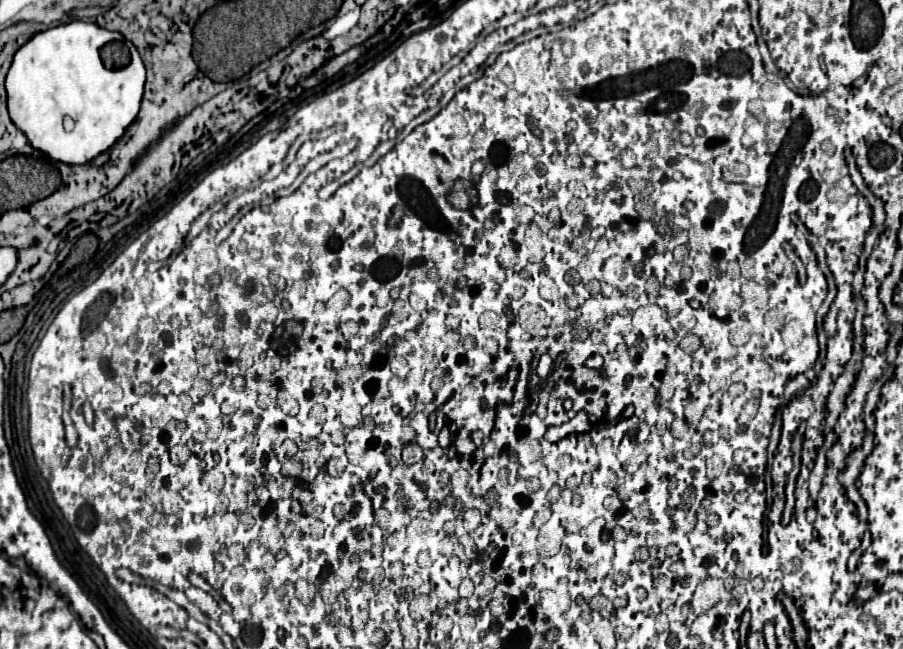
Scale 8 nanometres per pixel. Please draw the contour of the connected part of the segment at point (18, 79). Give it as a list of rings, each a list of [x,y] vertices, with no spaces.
[[[74,20],[36,34],[14,54],[14,62],[6,76],[7,108],[12,122],[26,134],[36,150],[64,164],[86,164],[98,154],[106,152],[132,124],[140,110],[146,68],[134,45],[128,41],[126,45],[130,52],[130,63],[108,68],[100,58],[100,50],[108,42],[116,40],[124,40],[122,34],[110,32],[92,22]]]

